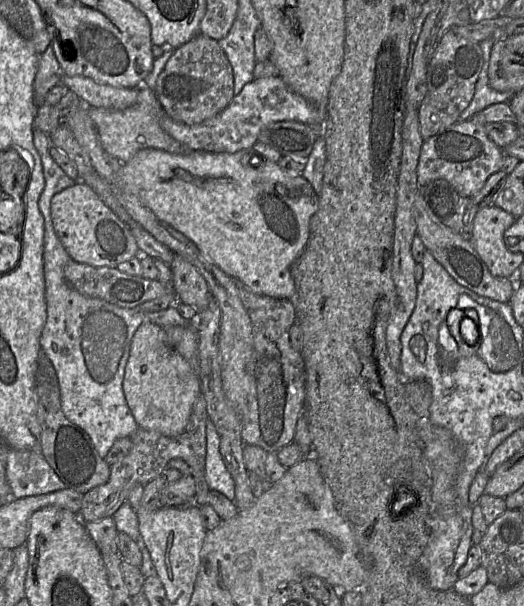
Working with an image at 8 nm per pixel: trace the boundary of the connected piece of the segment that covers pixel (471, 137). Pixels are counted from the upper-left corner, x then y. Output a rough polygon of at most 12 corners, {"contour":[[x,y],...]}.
{"contour":[[476,119],[424,140],[418,184],[473,197],[503,150]]}

